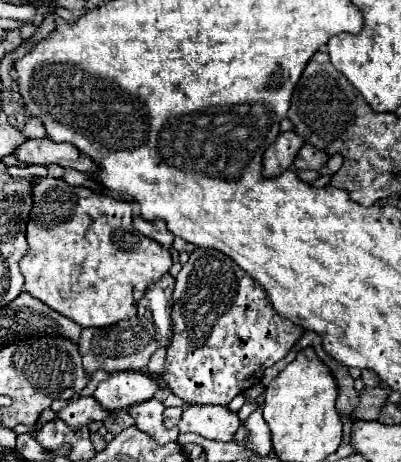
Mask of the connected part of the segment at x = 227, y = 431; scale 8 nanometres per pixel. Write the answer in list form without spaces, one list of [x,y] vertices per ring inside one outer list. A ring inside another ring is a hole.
[[[188,406],[184,412],[182,412],[182,418],[178,422],[178,428],[180,432],[194,432],[202,438],[208,438],[208,440],[218,440],[218,442],[230,442],[236,434],[240,426],[240,420],[236,416],[236,412],[230,412],[226,406]]]

